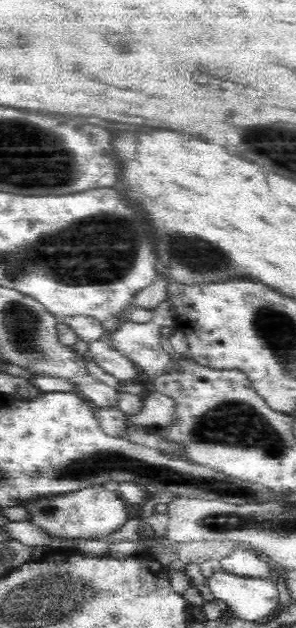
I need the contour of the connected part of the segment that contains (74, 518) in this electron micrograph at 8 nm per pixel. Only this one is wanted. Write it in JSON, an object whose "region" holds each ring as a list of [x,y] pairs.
{"region":[[[104,486],[92,487],[71,495],[52,497],[46,500],[34,501],[27,508],[31,514],[31,522],[43,526],[56,537],[99,539],[112,536],[118,531],[125,531],[129,521],[126,512],[127,503],[116,493],[107,491]]]}

